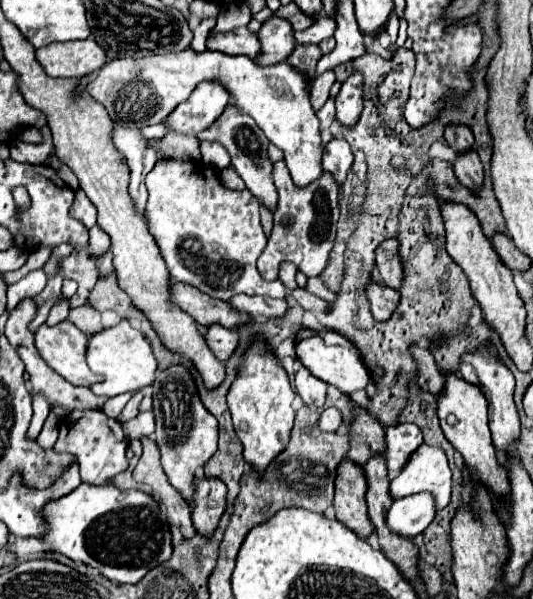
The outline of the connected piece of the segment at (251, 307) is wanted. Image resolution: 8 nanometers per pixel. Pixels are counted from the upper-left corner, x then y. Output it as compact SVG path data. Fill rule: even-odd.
M233 295L227 301L233 309L243 311L255 319L261 317L281 317L287 309L287 301L285 299L271 299L271 297L261 297L261 295Z

